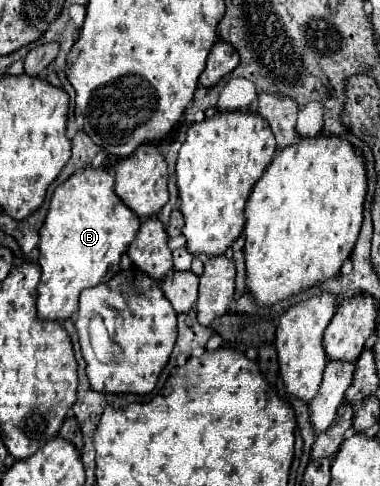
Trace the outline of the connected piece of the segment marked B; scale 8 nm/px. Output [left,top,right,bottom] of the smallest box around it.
[39,167,141,319]

